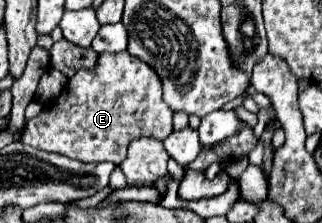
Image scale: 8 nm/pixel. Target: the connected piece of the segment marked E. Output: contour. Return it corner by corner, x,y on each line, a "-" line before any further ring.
129,52
101,54
95,70
79,70
49,108
27,122
21,142
81,162
109,160
121,164
133,138
153,136
165,140
173,130
171,118
173,112
163,102
161,80
149,64

